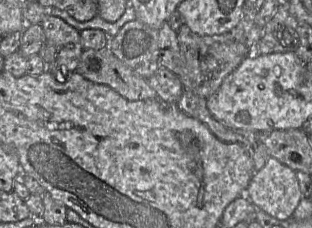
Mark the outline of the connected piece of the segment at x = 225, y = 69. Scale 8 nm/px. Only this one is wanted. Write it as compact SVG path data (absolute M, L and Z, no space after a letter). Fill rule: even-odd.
M184 23L177 35L182 52L182 77L179 79L183 84L184 90L191 91L205 99L218 91L223 80L250 53L249 48L236 42L229 33L213 36L199 35Z

